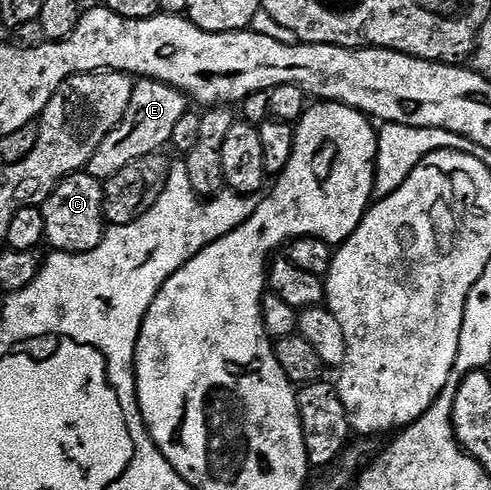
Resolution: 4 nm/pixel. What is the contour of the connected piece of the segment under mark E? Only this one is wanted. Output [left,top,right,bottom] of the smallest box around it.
[87,78,190,180]

